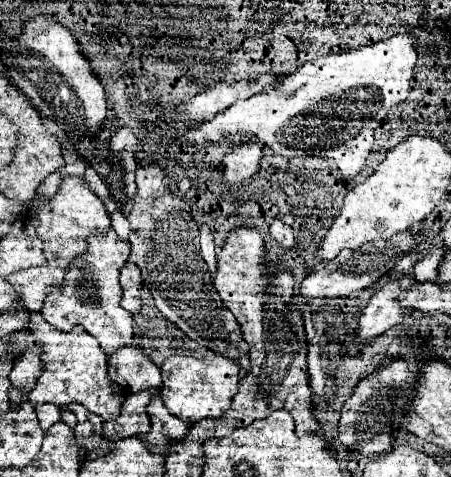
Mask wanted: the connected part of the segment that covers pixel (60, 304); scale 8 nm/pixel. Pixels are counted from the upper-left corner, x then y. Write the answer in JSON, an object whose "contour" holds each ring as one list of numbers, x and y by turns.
{"contour":[[116,232,108,234,90,234,88,252,74,260,66,274,64,290,52,290,46,296,42,316,58,330,68,332,74,324,82,324,90,332,106,354,114,354,132,344,132,314,120,306,122,288,118,282,120,268,126,264,130,254,130,244,118,240]]}

